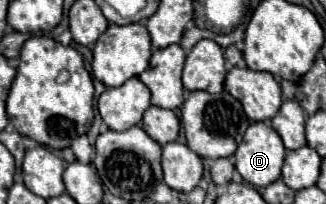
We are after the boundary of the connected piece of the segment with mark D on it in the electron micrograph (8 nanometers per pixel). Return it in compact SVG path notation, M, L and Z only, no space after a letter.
M256 122L246 130L234 154L234 166L246 182L264 188L280 178L284 156L286 148L278 132L266 122Z

